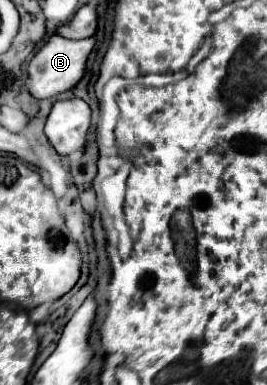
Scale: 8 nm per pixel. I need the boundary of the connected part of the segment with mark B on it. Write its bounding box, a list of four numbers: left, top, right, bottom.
[28,35,96,99]

